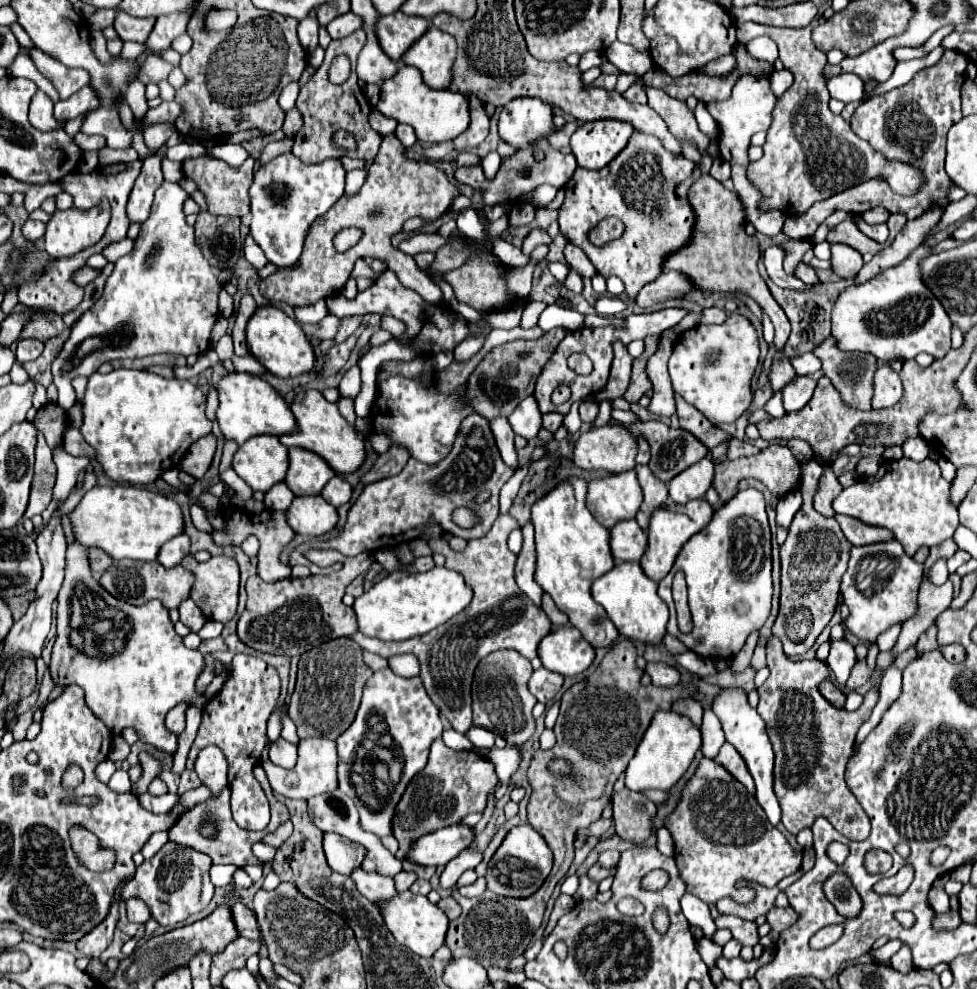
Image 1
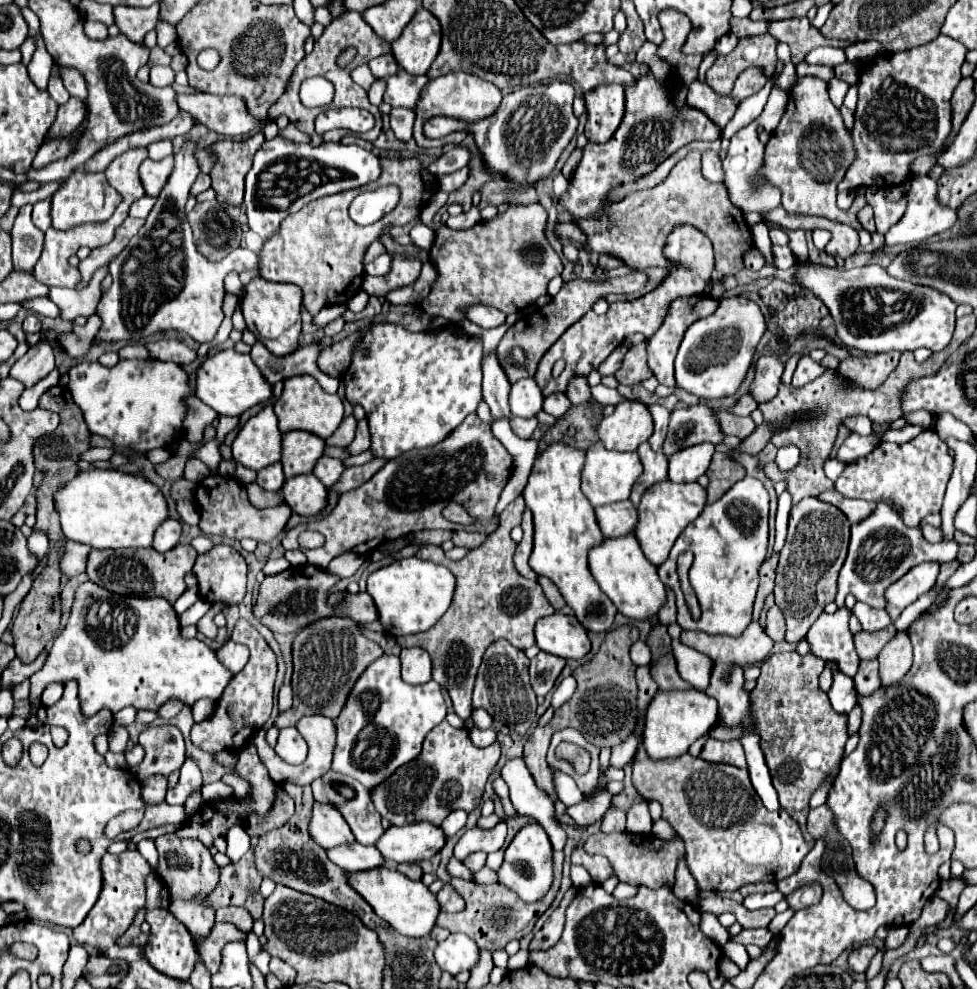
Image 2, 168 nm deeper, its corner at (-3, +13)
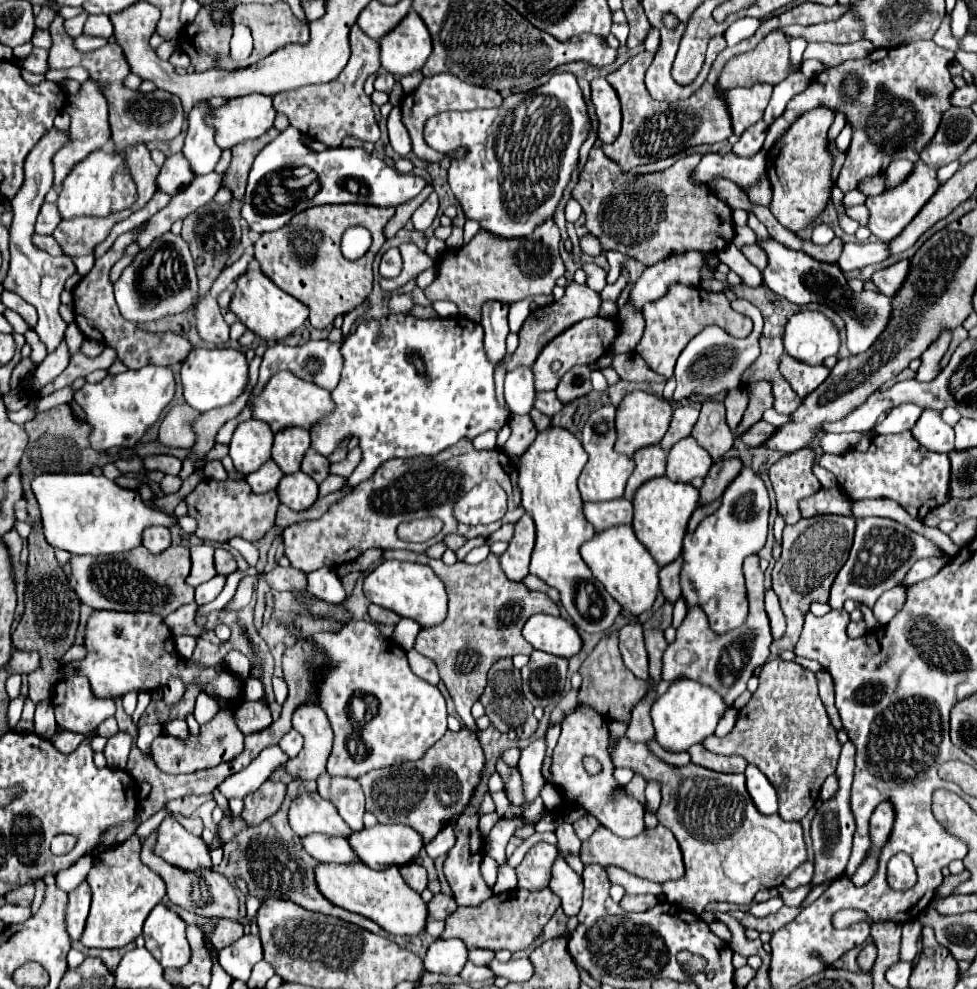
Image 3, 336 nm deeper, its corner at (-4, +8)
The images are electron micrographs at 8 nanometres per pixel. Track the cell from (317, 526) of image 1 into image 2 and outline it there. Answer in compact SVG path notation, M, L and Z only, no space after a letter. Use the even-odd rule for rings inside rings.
M310 473L310 475L286 479L284 487L282 487L282 495L284 495L286 505L294 513L304 515L304 517L312 517L312 515L318 515L326 507L328 491L320 483L320 479L316 479Z

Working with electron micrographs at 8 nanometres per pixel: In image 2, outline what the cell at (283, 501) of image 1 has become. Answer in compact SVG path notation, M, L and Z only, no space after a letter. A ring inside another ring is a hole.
M280 463L268 465L268 469L260 469L256 475L256 483L266 491L280 491L284 481L286 481L286 477L284 477Z

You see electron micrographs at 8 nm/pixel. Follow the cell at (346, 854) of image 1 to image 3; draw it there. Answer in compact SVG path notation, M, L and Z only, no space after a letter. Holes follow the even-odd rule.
M305 792L293 800L289 810L289 824L299 836L327 834L349 838L349 834L353 834L353 830L337 814L337 808L329 800L323 800L317 792Z

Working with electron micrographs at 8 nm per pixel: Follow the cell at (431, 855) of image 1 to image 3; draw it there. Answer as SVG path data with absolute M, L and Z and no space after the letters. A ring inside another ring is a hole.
M377 824L353 832L349 842L363 864L373 870L385 870L389 866L403 866L413 862L421 848L421 834L403 824Z

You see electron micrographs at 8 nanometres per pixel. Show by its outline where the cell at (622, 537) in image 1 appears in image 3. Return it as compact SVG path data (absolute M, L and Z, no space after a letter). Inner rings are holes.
M625 498L609 502L585 502L583 510L587 520L593 524L595 532L603 532L621 524L631 524L633 520L633 504Z

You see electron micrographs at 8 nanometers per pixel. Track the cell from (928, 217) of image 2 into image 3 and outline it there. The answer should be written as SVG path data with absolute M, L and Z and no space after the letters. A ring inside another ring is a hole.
M863 242L863 244L845 244L843 254L839 258L839 266L843 272L859 270L869 264L877 264L889 258L889 246L885 242Z

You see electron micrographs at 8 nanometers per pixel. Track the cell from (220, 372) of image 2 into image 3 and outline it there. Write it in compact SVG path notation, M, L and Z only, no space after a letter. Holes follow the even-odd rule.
M193 348L181 368L183 396L187 404L199 412L223 408L235 402L249 384L249 364L243 352L233 348Z

